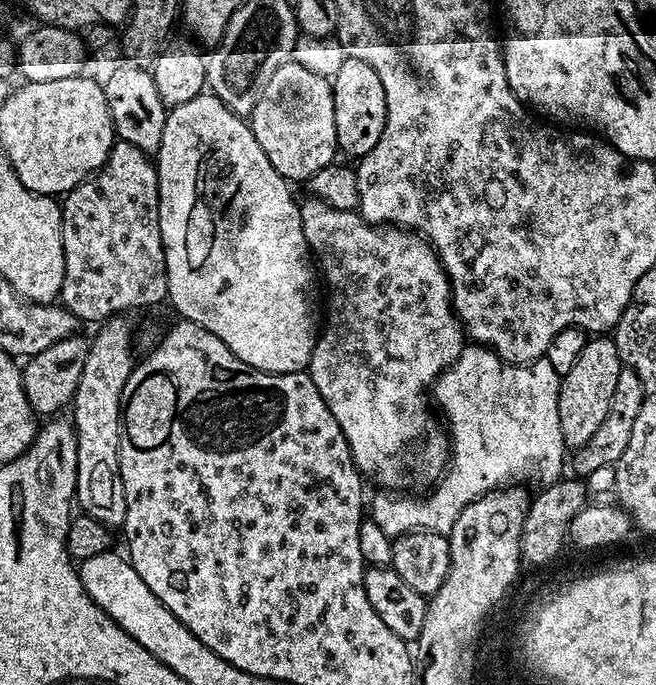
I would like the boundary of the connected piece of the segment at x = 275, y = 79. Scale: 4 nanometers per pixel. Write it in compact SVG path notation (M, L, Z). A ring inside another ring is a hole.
M285 62L270 74L258 102L254 106L250 117L250 127L254 138L258 138L258 146L270 158L274 170L282 174L285 180L311 181L312 175L322 170L337 159L336 135L334 134L334 94L332 93L332 80L326 76L316 76L306 70L301 64Z

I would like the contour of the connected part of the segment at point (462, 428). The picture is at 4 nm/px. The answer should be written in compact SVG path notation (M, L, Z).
M465 346L460 352L459 358L445 368L434 381L434 400L440 403L440 408L444 411L443 419L446 421L446 432L450 437L450 463L445 467L443 476L436 481L432 492L425 500L415 500L414 497L408 496L412 494L400 494L395 500L395 495L384 494L388 496L371 497L370 500L370 518L374 522L378 522L379 529L382 534L391 536L393 538L406 534L407 532L443 532L445 534L451 532L454 522L458 522L458 514L462 514L462 510L466 506L470 506L470 502L474 502L479 496L485 496L488 492L507 489L507 484L516 484L523 476L533 476L537 480L537 485L547 486L555 484L557 480L561 479L566 472L566 449L564 446L564 439L562 438L562 426L558 422L558 398L560 397L560 381L561 377L554 370L554 366L550 366L547 358L541 358L532 361L530 364L523 366L519 364L508 364L506 361L500 359L495 355L491 348L487 346Z

